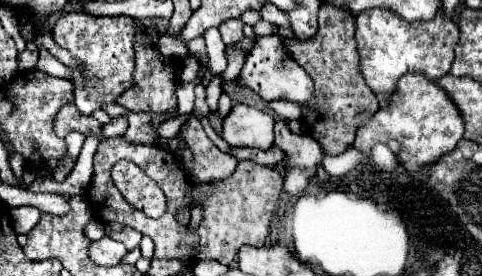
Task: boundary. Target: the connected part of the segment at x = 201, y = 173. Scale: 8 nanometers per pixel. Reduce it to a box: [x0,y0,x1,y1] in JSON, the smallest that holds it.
[182,115,236,181]

